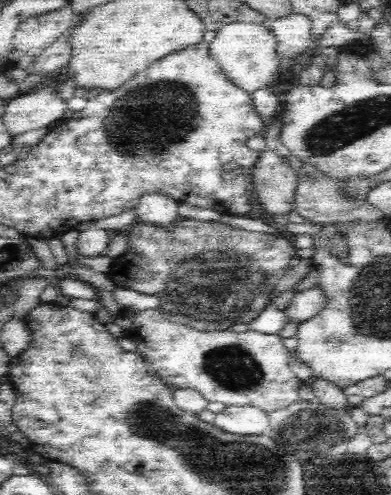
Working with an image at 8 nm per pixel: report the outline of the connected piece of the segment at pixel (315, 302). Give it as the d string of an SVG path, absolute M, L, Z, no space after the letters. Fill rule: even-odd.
M314 286L306 291L295 291L284 311L289 316L289 320L297 323L306 322L316 316L325 307L325 304L324 291Z

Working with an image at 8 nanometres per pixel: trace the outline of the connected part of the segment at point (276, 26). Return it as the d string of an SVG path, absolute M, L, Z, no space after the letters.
M290 14L278 20L267 19L265 26L278 41L278 57L294 59L310 48L316 47L312 35L312 21L300 14Z

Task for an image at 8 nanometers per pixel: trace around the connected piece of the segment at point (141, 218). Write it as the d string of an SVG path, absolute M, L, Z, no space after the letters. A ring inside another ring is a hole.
M158 191L143 194L139 201L140 204L135 208L137 223L167 227L180 217L179 202Z

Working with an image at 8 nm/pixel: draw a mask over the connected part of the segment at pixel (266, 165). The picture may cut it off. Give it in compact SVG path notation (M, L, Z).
M266 147L259 151L252 174L253 187L260 204L268 214L284 216L294 210L293 198L298 172L289 161Z

